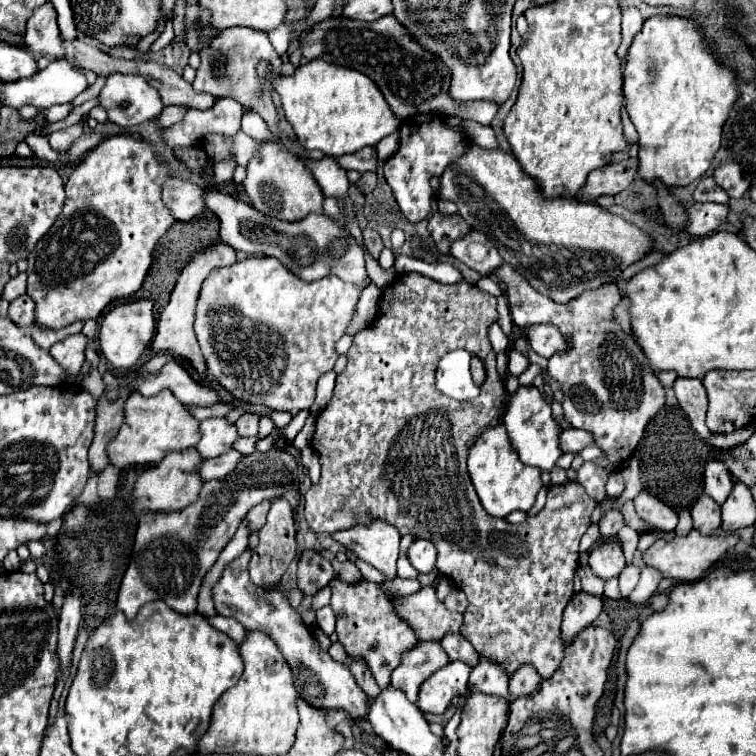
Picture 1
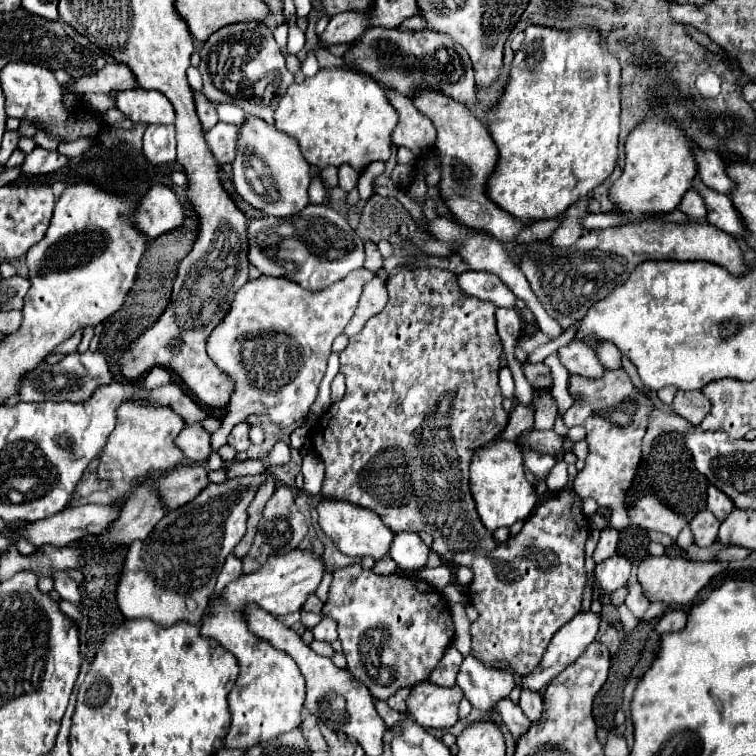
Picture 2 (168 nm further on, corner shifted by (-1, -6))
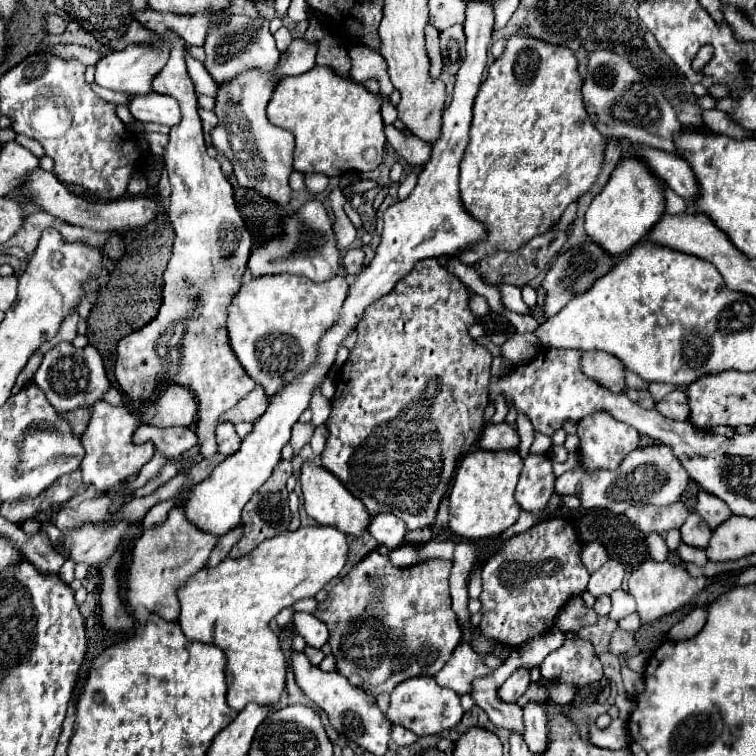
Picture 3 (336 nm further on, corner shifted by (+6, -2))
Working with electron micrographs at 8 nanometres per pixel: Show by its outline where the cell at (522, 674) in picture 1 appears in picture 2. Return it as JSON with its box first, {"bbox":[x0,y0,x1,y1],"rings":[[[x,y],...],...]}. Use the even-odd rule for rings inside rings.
{"bbox":[520,691,544,723],"rings":[[[522,691],[520,695],[520,709],[524,711],[524,715],[532,721],[538,723],[542,719],[542,711],[544,711],[544,703],[540,693],[532,693],[532,691]]]}

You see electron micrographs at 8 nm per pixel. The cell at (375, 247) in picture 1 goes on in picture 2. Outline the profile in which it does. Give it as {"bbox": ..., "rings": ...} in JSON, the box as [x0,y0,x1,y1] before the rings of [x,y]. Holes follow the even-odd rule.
{"bbox":[364,241,382,273],"rings":[[[372,241],[366,243],[366,261],[364,261],[364,267],[368,271],[374,271],[374,273],[382,267],[382,255],[380,255],[376,243],[372,243]]]}

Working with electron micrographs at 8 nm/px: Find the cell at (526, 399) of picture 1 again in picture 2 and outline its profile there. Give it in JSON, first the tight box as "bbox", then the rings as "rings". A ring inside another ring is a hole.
{"bbox":[522,451,556,495],"rings":[[[522,451],[522,455],[524,455],[526,469],[536,477],[534,491],[538,495],[544,495],[548,491],[548,487],[546,487],[546,475],[556,465],[556,459],[552,455],[540,455],[536,451]]]}

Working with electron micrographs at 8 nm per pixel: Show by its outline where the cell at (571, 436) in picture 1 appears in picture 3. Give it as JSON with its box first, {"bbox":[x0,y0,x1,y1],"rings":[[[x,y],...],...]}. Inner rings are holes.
{"bbox":[479,423,519,449],"rings":[[[487,423],[483,429],[483,435],[479,439],[479,447],[483,449],[517,449],[519,447],[519,433],[509,423]]]}

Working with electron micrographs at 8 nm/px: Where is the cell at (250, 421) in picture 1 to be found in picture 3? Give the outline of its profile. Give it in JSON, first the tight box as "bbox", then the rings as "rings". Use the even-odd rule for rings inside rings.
{"bbox":[215,423,241,455],"rings":[[[221,423],[217,427],[217,431],[215,431],[215,437],[217,437],[217,447],[219,447],[221,455],[231,455],[241,445],[241,439],[235,433],[235,425],[233,423]]]}

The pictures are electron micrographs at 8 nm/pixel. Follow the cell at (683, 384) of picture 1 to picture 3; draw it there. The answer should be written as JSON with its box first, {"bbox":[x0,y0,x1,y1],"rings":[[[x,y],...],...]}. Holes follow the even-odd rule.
{"bbox":[657,389,691,421],"rings":[[[675,389],[669,395],[665,395],[659,403],[657,403],[657,411],[669,419],[679,419],[685,421],[691,413],[689,407],[689,397],[683,393],[683,389]]]}

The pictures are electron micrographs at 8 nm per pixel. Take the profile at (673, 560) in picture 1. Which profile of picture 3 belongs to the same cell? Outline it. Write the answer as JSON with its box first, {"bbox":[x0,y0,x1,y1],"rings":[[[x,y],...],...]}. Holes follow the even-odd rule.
{"bbox":[629,559,707,623],"rings":[[[647,559],[645,563],[641,563],[629,577],[629,593],[635,597],[637,601],[637,613],[641,617],[643,623],[651,623],[655,619],[659,619],[661,615],[673,613],[675,609],[687,605],[703,587],[705,587],[707,577],[691,577],[685,567],[681,565],[673,565],[669,561],[653,561]]]}

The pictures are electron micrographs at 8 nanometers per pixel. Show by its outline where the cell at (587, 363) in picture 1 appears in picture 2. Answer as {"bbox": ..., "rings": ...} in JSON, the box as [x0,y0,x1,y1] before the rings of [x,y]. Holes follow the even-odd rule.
{"bbox":[564,369,652,529],"rings":[[[624,369],[606,371],[602,379],[586,379],[570,375],[568,387],[570,391],[578,391],[580,399],[566,411],[564,423],[566,427],[582,425],[586,429],[586,443],[588,443],[586,467],[584,471],[578,473],[574,481],[574,493],[580,495],[582,499],[584,497],[596,499],[600,507],[612,511],[610,513],[612,527],[626,529],[630,527],[630,521],[626,517],[624,499],[642,459],[642,437],[646,433],[652,401],[648,395],[640,393],[632,385]]]}

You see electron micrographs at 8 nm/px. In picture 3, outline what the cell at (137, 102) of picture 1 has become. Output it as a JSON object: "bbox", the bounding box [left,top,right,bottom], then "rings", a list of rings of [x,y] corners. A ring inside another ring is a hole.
{"bbox":[127,91,181,127],"rings":[[[151,91],[147,95],[133,95],[133,99],[127,107],[129,107],[131,115],[143,123],[151,121],[151,123],[161,123],[161,125],[173,127],[181,119],[177,101],[171,99],[169,95],[159,95],[155,91]]]}

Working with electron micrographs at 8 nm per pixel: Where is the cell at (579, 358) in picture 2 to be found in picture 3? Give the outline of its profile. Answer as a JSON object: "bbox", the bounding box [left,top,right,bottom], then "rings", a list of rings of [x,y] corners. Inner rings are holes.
{"bbox":[581,351,625,393],"rings":[[[583,351],[581,353],[581,367],[583,373],[597,381],[599,385],[619,393],[625,389],[625,379],[623,379],[623,363],[615,359],[609,353],[603,351]]]}

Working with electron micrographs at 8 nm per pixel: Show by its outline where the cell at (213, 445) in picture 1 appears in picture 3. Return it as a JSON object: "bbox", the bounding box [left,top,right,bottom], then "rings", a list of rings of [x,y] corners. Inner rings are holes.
{"bbox":[135,425,197,459],"rings":[[[141,425],[139,431],[135,431],[135,443],[145,443],[145,441],[153,441],[157,451],[167,455],[169,459],[175,459],[197,443],[197,435],[189,427]]]}

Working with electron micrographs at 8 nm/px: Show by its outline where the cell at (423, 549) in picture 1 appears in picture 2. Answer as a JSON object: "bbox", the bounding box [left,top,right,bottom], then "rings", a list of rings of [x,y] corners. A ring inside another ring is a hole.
{"bbox":[390,531,428,571],"rings":[[[412,531],[394,533],[394,545],[390,545],[390,557],[406,571],[424,567],[428,561],[428,547]]]}

